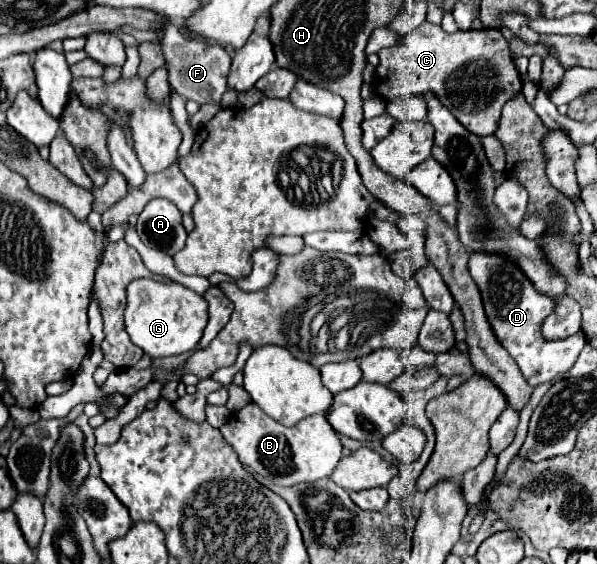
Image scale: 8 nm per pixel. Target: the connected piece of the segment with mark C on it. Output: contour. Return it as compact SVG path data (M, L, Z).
M423 22L417 30L401 36L397 46L391 46L387 50L379 52L379 66L375 68L373 78L373 90L383 100L395 100L395 98L409 98L425 92L433 92L445 108L451 110L451 114L473 134L479 138L491 136L499 126L499 114L503 104L515 96L521 90L521 74L515 68L513 56L509 52L509 44L503 38L501 30L493 28L481 28L481 30L457 30L453 34L447 34L439 30L437 24Z

